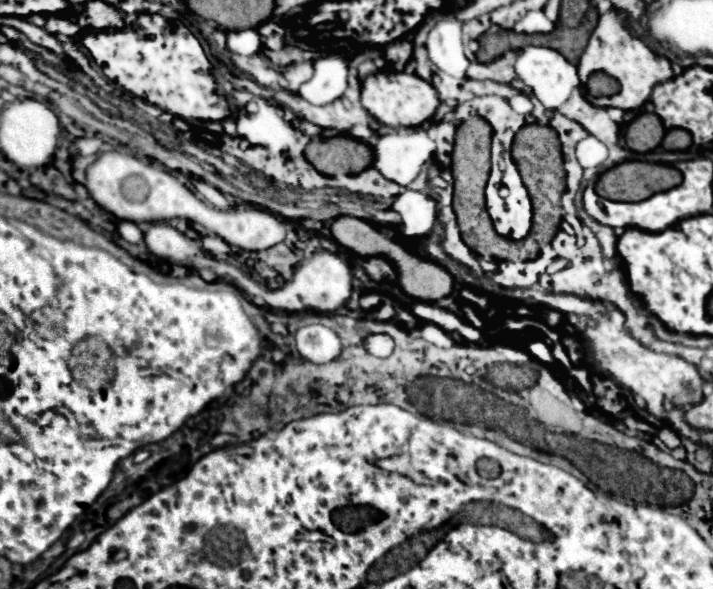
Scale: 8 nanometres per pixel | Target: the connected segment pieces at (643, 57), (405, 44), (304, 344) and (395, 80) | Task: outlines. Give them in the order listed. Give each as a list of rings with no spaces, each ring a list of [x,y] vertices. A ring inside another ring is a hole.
[[[610,8],[606,14],[600,16],[600,22],[596,26],[596,30],[590,36],[590,42],[578,62],[578,74],[582,84],[586,84],[588,76],[592,72],[606,72],[612,74],[614,78],[618,78],[620,82],[620,92],[612,98],[598,98],[592,104],[596,106],[616,106],[622,110],[636,110],[640,108],[652,94],[652,88],[660,82],[666,82],[674,76],[668,58],[652,52],[636,34],[636,30],[632,28],[630,20],[628,20],[628,12],[618,10],[618,8]]]
[[[402,38],[402,40],[396,40],[388,46],[384,46],[382,52],[384,52],[384,58],[390,62],[390,66],[394,70],[404,70],[404,66],[412,58],[412,44]]]
[[[312,324],[296,332],[296,346],[302,358],[314,364],[332,362],[340,354],[340,338],[326,326]]]
[[[378,70],[376,74],[370,74],[364,82],[362,82],[362,106],[382,124],[386,126],[420,126],[424,122],[428,122],[436,108],[438,108],[440,100],[438,94],[434,90],[432,84],[424,82],[420,76],[416,74],[406,74],[406,72],[388,72],[388,70]]]

